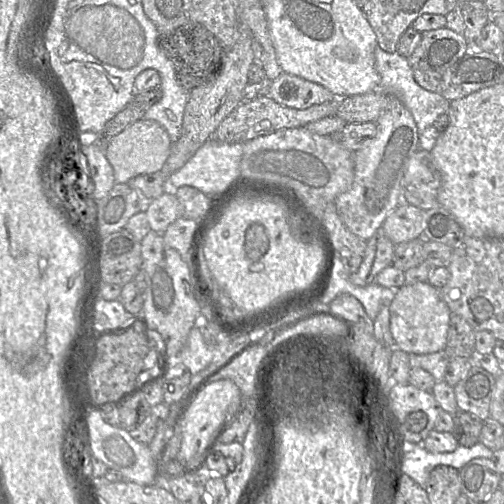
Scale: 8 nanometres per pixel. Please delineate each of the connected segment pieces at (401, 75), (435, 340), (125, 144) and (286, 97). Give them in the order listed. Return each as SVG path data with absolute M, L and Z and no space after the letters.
M376 46L374 50L375 68L380 76L380 90L388 96L397 97L411 112L419 133L419 148L431 152L440 132L433 126L435 120L443 113L448 113L450 102L438 92L429 92L417 84L413 76L413 68L408 58L397 52L389 53Z
M428 282L403 285L389 306L390 330L395 348L408 354L425 355L445 350L451 311L441 297L440 290Z
M141 119L114 136L103 148L113 168L115 183L125 184L136 176L161 171L170 155L172 141L160 123Z
M282 73L273 81L267 82L267 95L280 105L298 110L336 98L322 85L288 73Z

